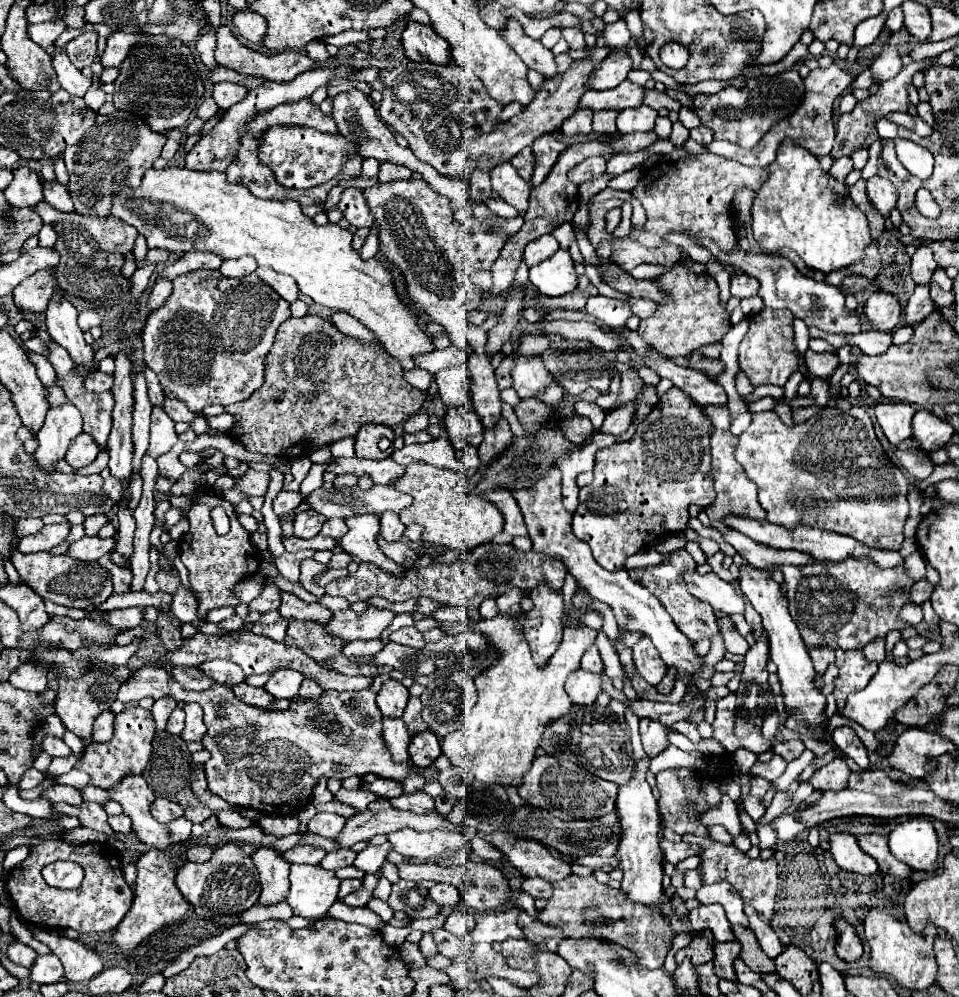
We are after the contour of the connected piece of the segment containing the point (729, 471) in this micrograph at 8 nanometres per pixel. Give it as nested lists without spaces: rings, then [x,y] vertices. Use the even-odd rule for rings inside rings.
[[[711,429],[711,473],[713,473],[713,487],[715,487],[715,501],[705,507],[705,513],[711,521],[721,521],[723,517],[751,517],[751,519],[763,519],[765,509],[757,501],[757,487],[753,481],[747,479],[743,467],[735,461],[735,441],[737,437],[731,435],[731,431],[719,431]]]

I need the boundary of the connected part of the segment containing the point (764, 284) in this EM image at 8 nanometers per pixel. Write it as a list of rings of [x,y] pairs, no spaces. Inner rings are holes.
[[[703,241],[703,247],[707,247],[715,257],[719,257],[727,267],[733,269],[743,269],[747,275],[755,277],[759,281],[759,297],[763,299],[765,307],[771,309],[789,309],[795,317],[803,319],[809,327],[819,327],[827,333],[859,333],[861,323],[855,311],[845,309],[845,295],[837,289],[831,287],[823,281],[815,281],[811,277],[801,275],[795,265],[779,255],[751,255],[747,251],[741,251],[739,247],[733,249],[731,253],[723,253],[717,249],[713,241]]]

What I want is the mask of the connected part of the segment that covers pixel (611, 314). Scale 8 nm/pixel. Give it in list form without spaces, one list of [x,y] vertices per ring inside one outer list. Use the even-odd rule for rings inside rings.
[[[603,295],[597,297],[589,297],[585,311],[593,317],[597,317],[601,323],[611,325],[611,327],[623,327],[625,321],[631,317],[631,305],[617,301],[617,299],[609,299]]]

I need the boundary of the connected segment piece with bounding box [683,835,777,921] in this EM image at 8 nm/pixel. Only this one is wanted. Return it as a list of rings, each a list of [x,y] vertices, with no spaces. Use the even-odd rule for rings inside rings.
[[[683,835],[685,841],[701,843],[703,853],[701,857],[701,877],[703,883],[717,883],[717,881],[727,881],[731,883],[745,905],[751,905],[763,921],[771,921],[771,915],[775,911],[775,895],[777,895],[777,861],[771,857],[767,861],[761,859],[751,859],[745,853],[741,853],[735,845],[719,843],[713,841],[711,837],[695,837],[695,835]]]

